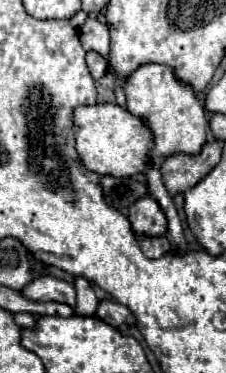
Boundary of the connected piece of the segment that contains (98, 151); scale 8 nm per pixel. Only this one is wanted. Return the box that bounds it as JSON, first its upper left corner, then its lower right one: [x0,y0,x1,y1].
[75,104,153,178]

